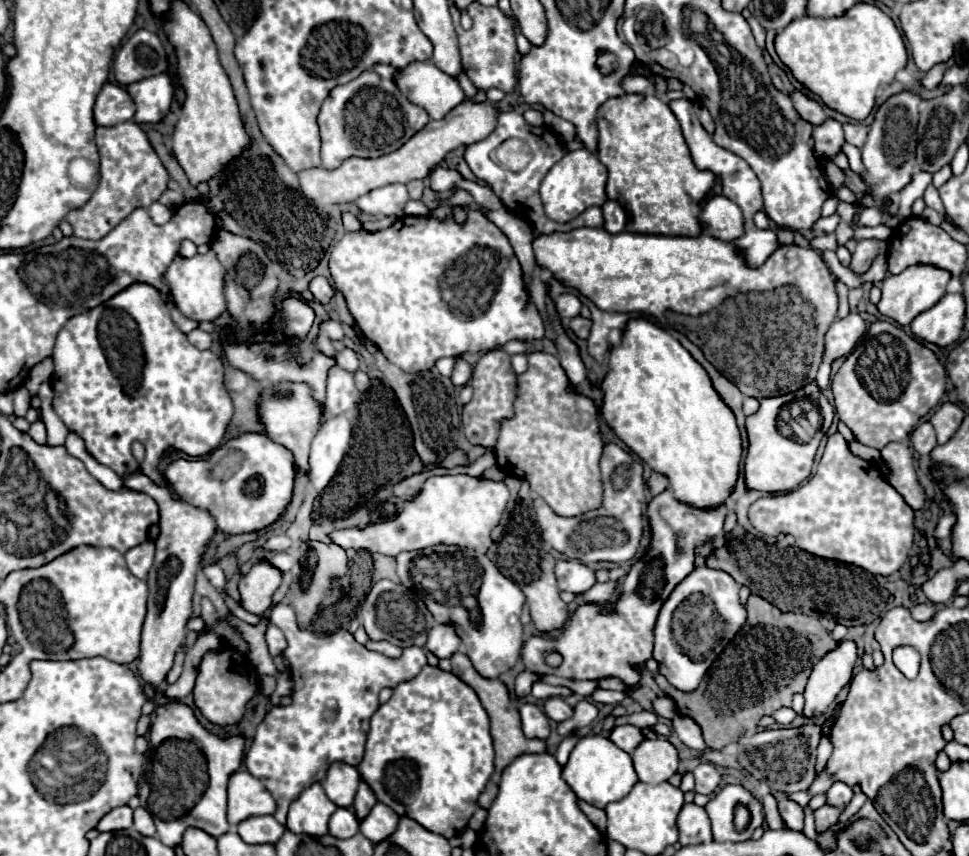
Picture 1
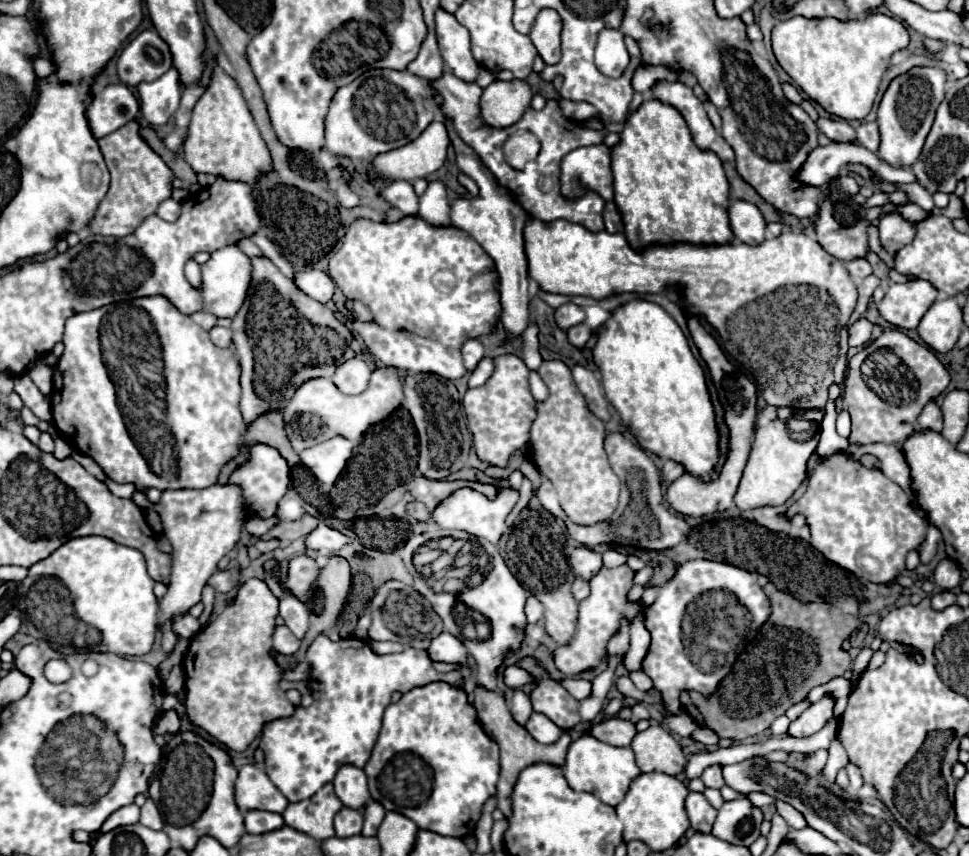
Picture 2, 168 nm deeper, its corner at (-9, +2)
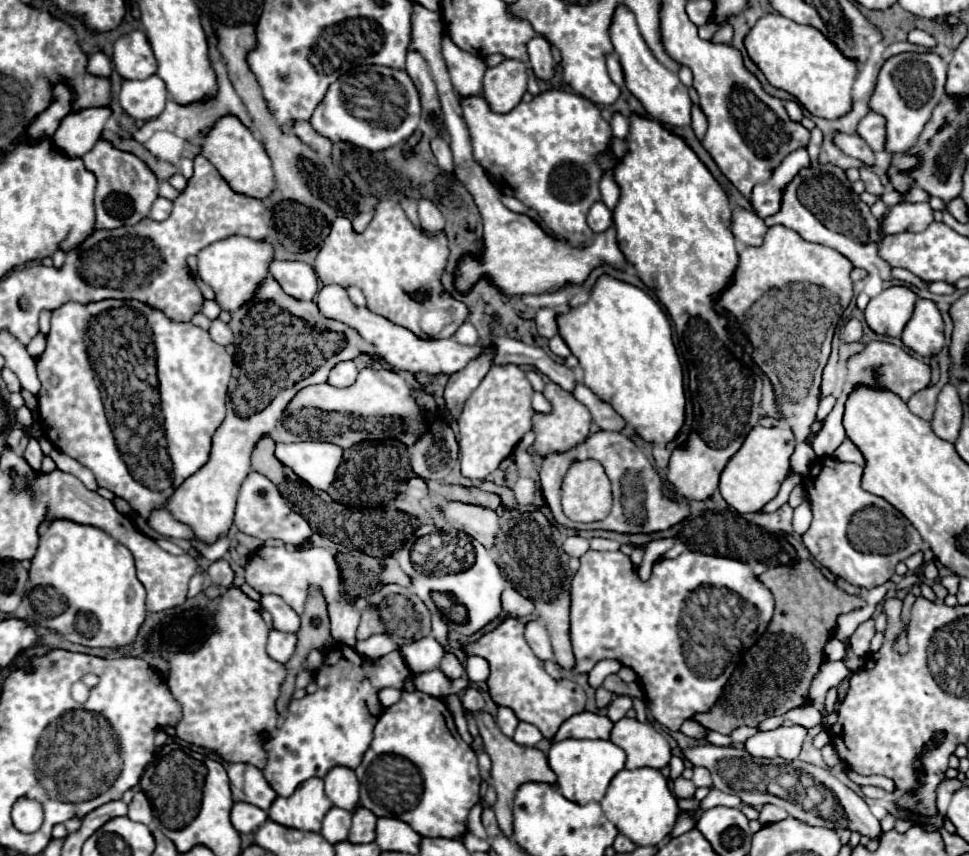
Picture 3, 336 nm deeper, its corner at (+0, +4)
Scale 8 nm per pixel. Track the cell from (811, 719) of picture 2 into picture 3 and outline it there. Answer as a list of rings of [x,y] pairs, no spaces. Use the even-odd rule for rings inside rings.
[[[782,726],[770,732],[758,732],[744,742],[744,748],[750,756],[756,758],[784,758],[794,760],[802,750],[802,742],[806,738],[806,728],[802,726]]]

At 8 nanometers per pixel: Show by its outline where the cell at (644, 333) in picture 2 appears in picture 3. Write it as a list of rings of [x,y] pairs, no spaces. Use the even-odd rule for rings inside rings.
[[[602,274],[588,302],[558,314],[558,334],[584,370],[584,384],[606,400],[644,440],[670,442],[684,422],[682,366],[660,304],[642,288]]]

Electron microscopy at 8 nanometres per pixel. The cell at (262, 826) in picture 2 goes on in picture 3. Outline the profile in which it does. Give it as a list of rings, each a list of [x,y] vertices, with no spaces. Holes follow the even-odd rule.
[[[234,802],[232,810],[230,810],[230,820],[232,826],[240,832],[240,834],[250,834],[254,832],[258,826],[262,826],[266,822],[266,812],[260,810],[258,806],[252,806],[248,802]]]

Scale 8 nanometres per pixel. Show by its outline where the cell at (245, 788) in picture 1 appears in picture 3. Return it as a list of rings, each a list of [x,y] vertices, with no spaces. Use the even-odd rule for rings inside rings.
[[[230,764],[228,778],[232,788],[232,798],[254,804],[262,810],[268,810],[276,798],[276,792],[268,786],[266,778],[256,766],[250,764]]]

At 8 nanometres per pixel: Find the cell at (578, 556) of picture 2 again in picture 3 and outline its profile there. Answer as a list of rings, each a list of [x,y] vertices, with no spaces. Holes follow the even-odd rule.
[[[568,536],[564,542],[564,552],[568,556],[574,556],[574,558],[580,558],[588,548],[590,548],[590,544],[582,536]]]

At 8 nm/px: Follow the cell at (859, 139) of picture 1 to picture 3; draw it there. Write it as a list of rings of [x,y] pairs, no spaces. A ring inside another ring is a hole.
[[[868,112],[866,118],[858,124],[858,136],[868,142],[868,146],[875,150],[876,164],[878,167],[887,169],[890,154],[884,149],[886,146],[886,120],[882,114]]]

